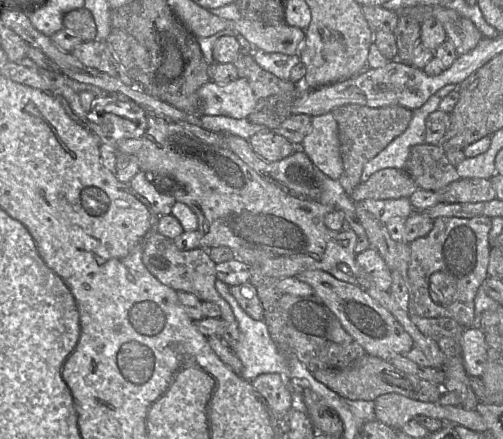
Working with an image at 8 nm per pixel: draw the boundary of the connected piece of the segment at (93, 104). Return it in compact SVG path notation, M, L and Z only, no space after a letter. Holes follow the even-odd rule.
M28 57L19 64L37 72L45 80L50 87L50 92L47 93L62 96L79 120L99 137L101 144L111 146L117 153L135 156L139 170L147 173L148 177L158 183L161 189L173 197L176 202L185 204L195 213L198 221L197 231L200 234L199 248L208 250L218 246L228 247L233 251L234 257L244 262L249 268L257 268L263 275L277 280L285 277L296 277L297 274L306 270L319 269L328 272L338 280L356 285L398 320L412 337L414 346L421 349L429 359L431 367L444 368L445 355L437 342L421 333L411 322L407 312L398 306L390 292L380 289L370 275L357 263L355 246L358 235L352 229L334 231L325 225L324 217L336 209L334 206L323 205L317 200L308 200L291 195L282 187L265 180L230 149L208 145L184 134L178 134L172 130L168 121L152 115L132 100L129 103L118 98L111 100L108 95L117 92L104 91L94 85L73 80L61 72L42 69ZM109 103L116 103L116 105L126 109L126 116L122 117L123 110L121 108L108 109ZM101 109L104 110L103 113L110 113L118 117L113 122L113 127L109 129L109 132L94 122L94 118L99 117L96 113Z

